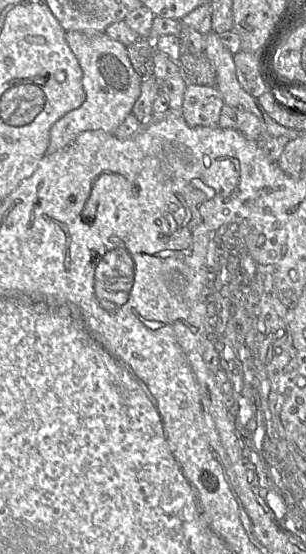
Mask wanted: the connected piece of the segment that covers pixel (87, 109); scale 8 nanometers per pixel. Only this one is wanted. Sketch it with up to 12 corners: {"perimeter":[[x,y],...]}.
{"perimeter":[[67,31],[86,99],[53,124],[47,154],[114,135],[142,82],[126,46]]}

